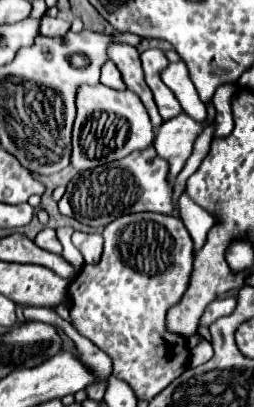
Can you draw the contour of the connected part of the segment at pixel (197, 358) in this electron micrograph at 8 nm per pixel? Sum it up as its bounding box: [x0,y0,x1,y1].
[190,341,212,367]

